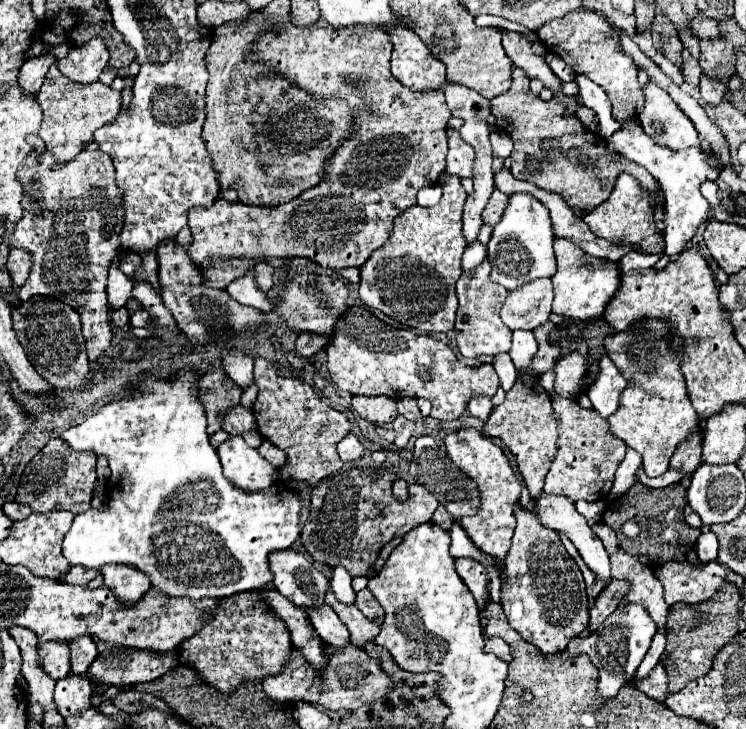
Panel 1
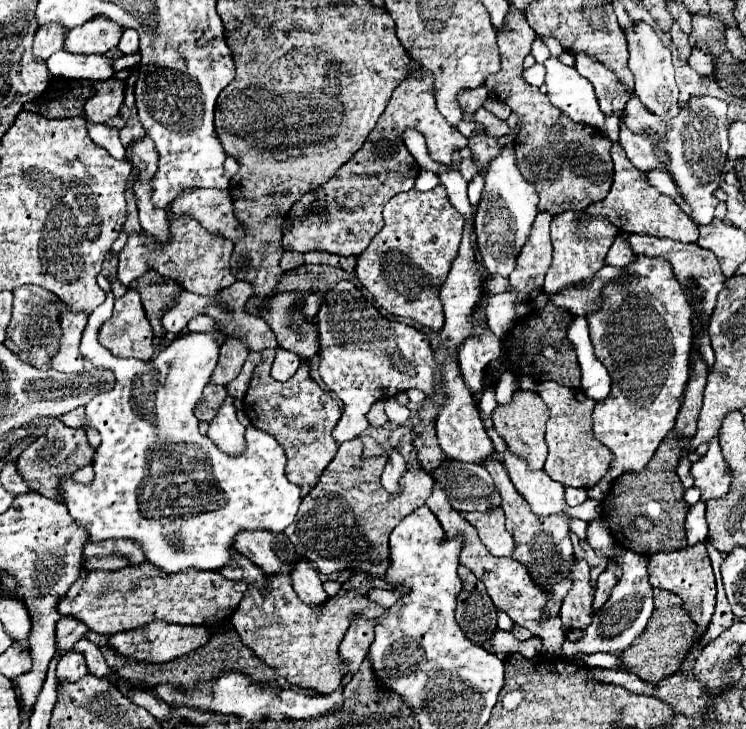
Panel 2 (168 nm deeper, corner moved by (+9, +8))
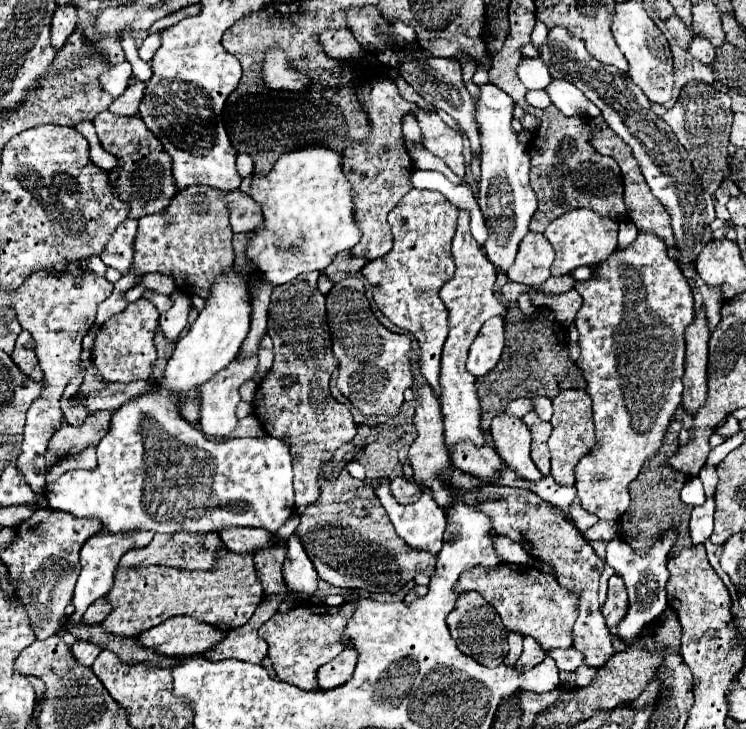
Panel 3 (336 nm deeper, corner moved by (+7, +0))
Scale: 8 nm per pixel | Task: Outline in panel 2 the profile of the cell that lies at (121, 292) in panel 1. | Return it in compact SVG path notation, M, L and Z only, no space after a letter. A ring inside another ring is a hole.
M169 212L167 218L169 218L167 242L159 242L143 230L129 234L125 248L117 254L119 256L119 270L117 270L119 282L129 286L131 280L143 276L147 270L157 270L161 276L171 278L185 290L193 294L201 294L201 296L213 296L215 292L231 286L235 282L235 276L229 270L233 242L207 232L199 222L195 222L193 216L175 216L173 212Z

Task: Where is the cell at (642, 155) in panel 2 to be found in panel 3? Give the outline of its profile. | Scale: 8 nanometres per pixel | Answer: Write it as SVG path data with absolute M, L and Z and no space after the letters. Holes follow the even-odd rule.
M553 28L549 32L547 44L541 50L541 58L547 64L553 78L571 80L585 92L585 96L601 108L605 122L609 128L631 146L635 160L653 192L653 196L671 212L671 226L675 232L675 244L679 250L679 262L683 266L693 264L701 252L701 248L711 240L709 224L715 220L715 210L711 196L699 186L697 176L691 168L689 156L685 148L677 142L673 130L659 120L659 116L651 110L647 96L629 80L627 74L619 72L613 66L605 66L597 62L585 50L583 40L577 40L565 32L565 28Z

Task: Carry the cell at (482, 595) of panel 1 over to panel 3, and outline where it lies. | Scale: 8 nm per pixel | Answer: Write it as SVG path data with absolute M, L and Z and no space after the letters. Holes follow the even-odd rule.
M461 592L461 596L457 598L457 604L455 604L455 610L449 614L447 622L451 628L451 636L463 654L475 658L477 662L481 662L483 666L489 666L489 668L503 664L507 650L509 650L507 630L501 624L501 618L497 616L497 612L493 612L493 606L489 606L481 594Z

